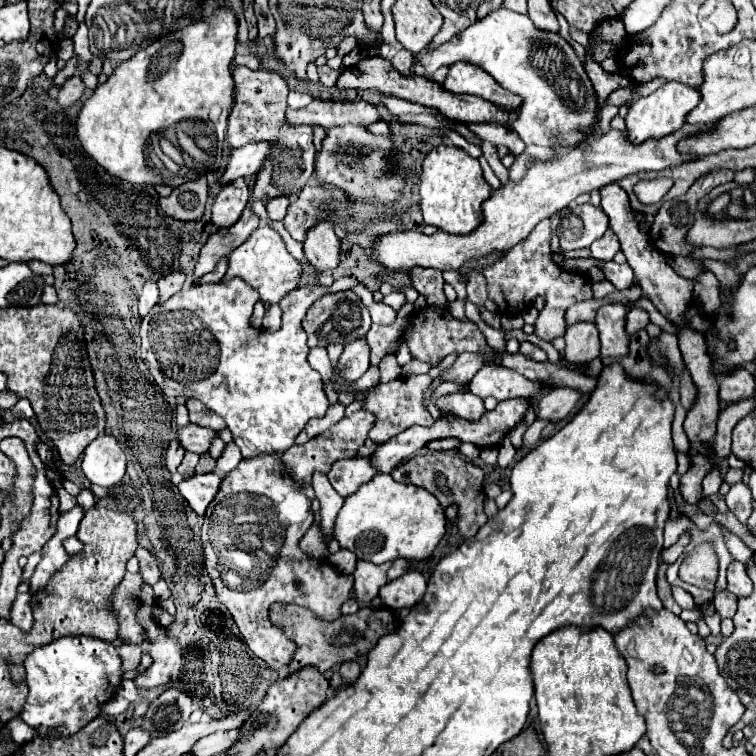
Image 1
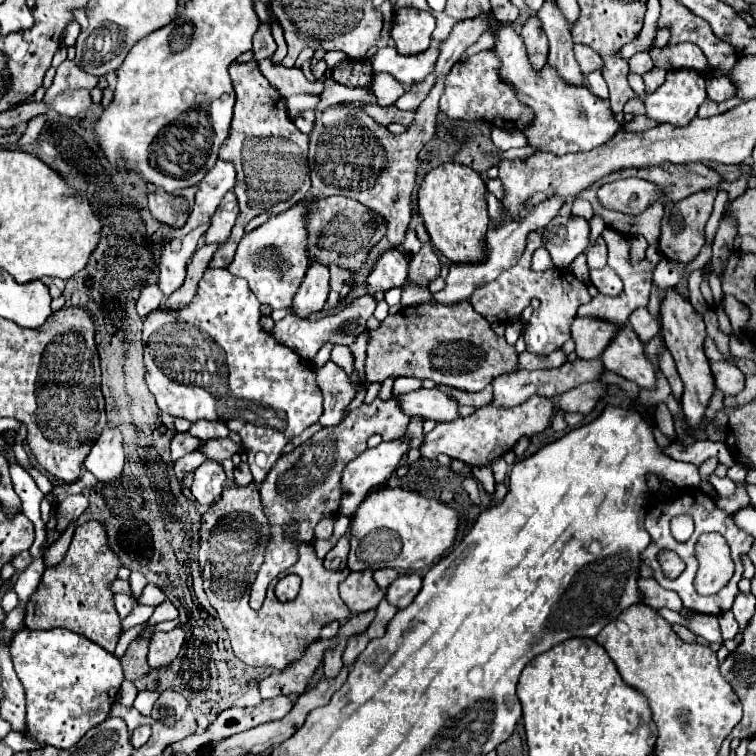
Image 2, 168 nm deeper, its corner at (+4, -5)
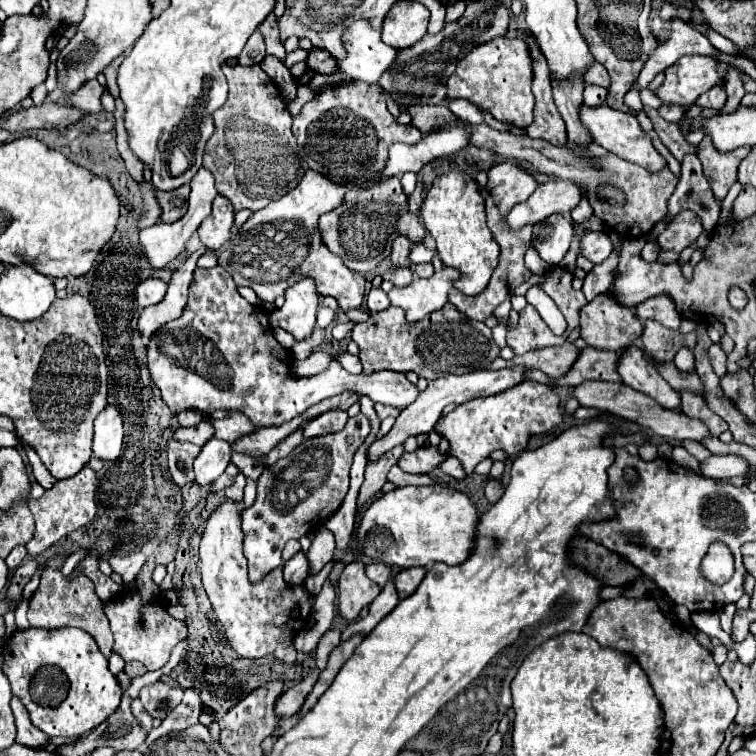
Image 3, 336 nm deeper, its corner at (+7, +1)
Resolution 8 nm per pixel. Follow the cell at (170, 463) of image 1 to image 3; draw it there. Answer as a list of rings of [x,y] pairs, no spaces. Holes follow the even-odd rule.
[[[201,421],[199,425],[187,427],[187,429],[179,427],[173,435],[173,439],[177,439],[177,441],[189,441],[195,445],[205,445],[211,437],[213,437],[213,427],[207,421]]]

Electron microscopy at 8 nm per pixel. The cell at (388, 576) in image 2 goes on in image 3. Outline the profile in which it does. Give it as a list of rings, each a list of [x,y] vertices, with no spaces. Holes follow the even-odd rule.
[[[373,561],[373,563],[367,565],[367,577],[371,581],[375,581],[379,587],[383,587],[391,577],[391,567],[381,563],[381,561]]]

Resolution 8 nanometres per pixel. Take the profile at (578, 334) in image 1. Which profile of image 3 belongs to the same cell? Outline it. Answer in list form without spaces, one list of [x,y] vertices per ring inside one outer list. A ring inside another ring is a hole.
[[[599,295],[589,301],[579,313],[581,337],[587,345],[619,351],[635,341],[643,333],[643,323],[637,321],[633,309],[627,309],[607,295]]]

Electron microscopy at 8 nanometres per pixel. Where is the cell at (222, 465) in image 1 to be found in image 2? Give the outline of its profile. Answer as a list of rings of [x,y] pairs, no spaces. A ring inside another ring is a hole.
[[[240,463],[236,469],[234,469],[234,479],[238,485],[250,485],[252,483],[252,473],[248,469],[246,463]]]

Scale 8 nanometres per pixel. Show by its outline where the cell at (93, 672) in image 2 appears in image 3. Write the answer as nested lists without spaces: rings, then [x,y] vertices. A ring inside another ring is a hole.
[[[29,627],[25,631],[15,631],[5,643],[5,661],[3,671],[11,683],[13,695],[17,695],[25,709],[31,715],[31,723],[47,733],[49,737],[81,737],[83,733],[95,729],[103,723],[121,701],[121,685],[117,677],[109,671],[105,655],[101,655],[97,643],[91,639],[87,631],[77,627],[61,627],[61,629],[39,629]]]

